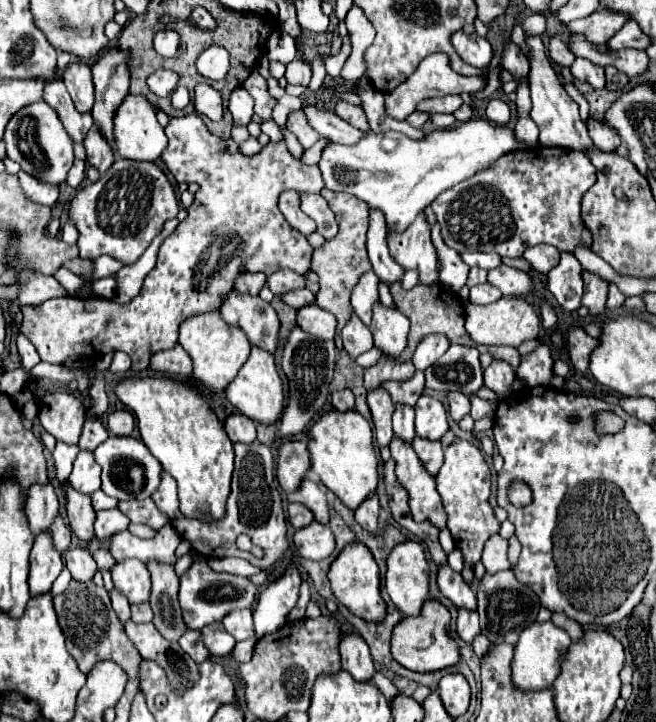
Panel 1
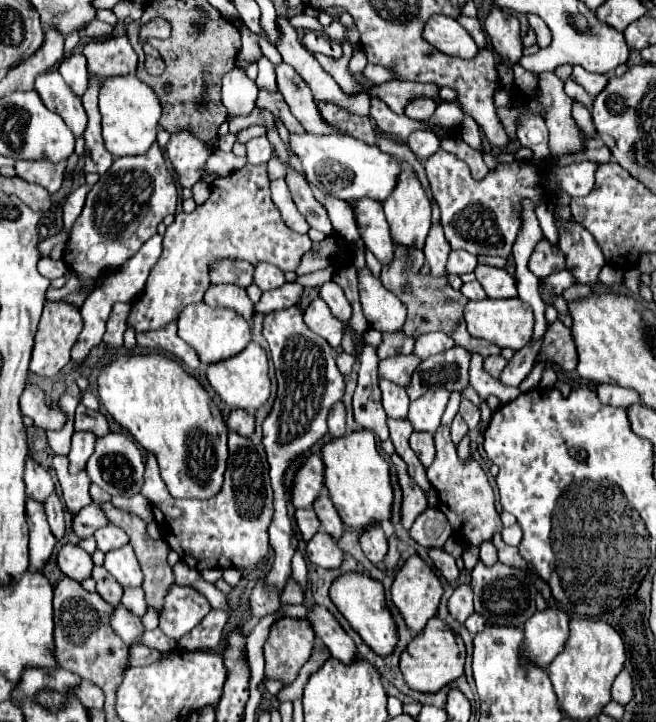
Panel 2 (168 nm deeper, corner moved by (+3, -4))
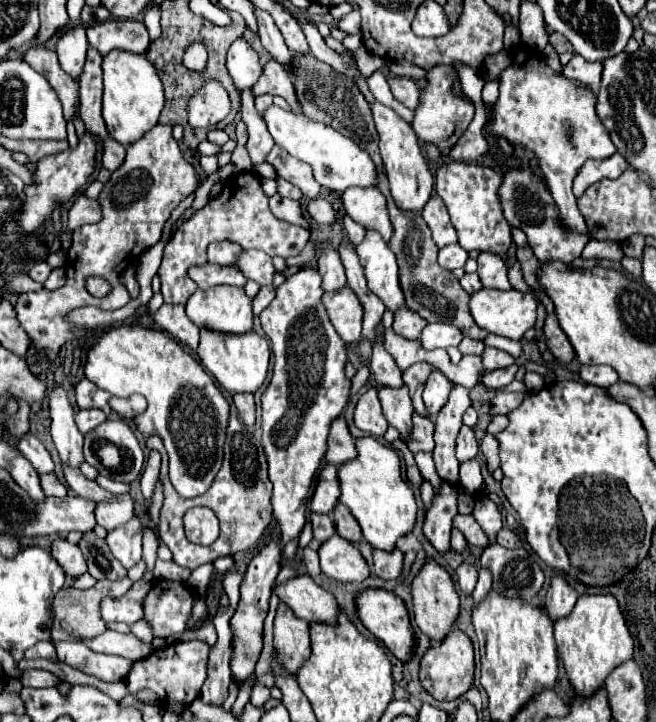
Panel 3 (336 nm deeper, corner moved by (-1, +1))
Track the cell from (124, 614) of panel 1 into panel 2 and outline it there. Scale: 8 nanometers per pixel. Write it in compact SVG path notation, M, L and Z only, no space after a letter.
M94 566L94 572L92 572L92 578L96 580L96 590L98 594L108 602L112 604L114 608L120 604L120 598L122 598L122 586L114 580L114 576L110 576L106 572L104 566Z

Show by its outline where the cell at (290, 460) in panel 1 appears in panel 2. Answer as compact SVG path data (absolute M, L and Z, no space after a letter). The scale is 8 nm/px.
M318 446L306 454L304 464L296 470L292 490L290 490L290 502L294 508L308 508L318 498L320 488L324 486L324 470L322 470L320 450Z

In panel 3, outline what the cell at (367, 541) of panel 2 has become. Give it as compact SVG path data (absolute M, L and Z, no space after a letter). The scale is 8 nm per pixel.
M394 549L392 553L386 551L374 551L374 575L384 581L396 581L402 573L402 561L404 555L400 549Z

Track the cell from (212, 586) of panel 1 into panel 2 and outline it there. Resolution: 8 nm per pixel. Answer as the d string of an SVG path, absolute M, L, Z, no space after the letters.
M174 584L166 596L164 610L160 614L160 630L168 638L182 638L210 612L210 604L204 594L192 586Z

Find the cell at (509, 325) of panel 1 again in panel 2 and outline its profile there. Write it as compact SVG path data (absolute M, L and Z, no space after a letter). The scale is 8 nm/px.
M486 298L480 302L468 302L464 308L464 320L468 324L468 332L474 338L494 342L500 348L520 350L524 344L532 340L532 328L534 328L532 308L526 302L522 302L520 298L508 298L508 300Z

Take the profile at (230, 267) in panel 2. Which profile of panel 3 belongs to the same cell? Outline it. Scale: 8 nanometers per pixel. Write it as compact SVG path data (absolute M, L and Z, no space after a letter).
M216 241L210 243L208 249L208 261L216 265L236 265L236 255L240 253L240 245L234 245L230 241Z

